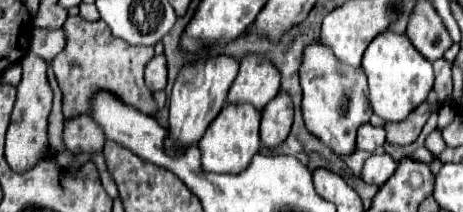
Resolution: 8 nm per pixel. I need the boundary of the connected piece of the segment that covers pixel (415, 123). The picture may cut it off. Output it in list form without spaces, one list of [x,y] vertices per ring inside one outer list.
[[[420,104],[416,110],[412,110],[412,114],[408,114],[408,118],[404,118],[404,122],[388,122],[384,126],[386,130],[386,142],[388,144],[410,144],[418,138],[422,126],[428,120],[428,104]]]

